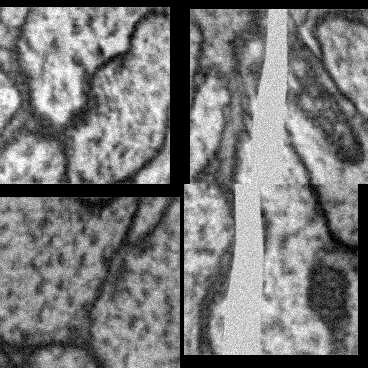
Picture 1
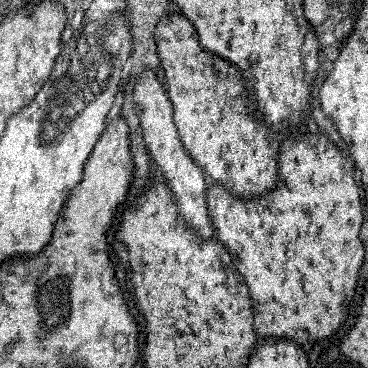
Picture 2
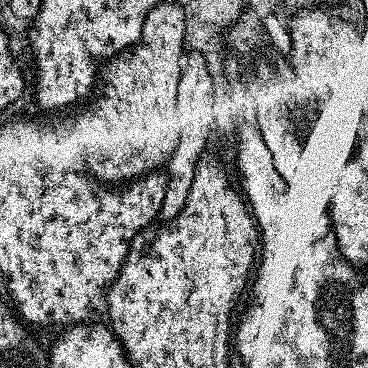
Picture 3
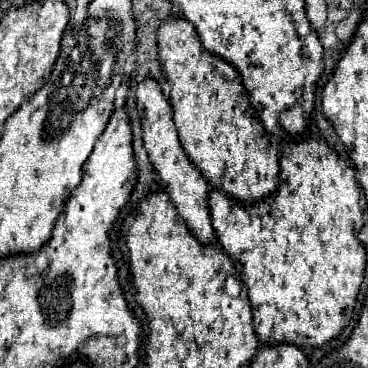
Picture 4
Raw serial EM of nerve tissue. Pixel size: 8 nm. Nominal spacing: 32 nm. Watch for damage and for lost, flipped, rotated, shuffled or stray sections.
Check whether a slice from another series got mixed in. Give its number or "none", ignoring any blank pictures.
none

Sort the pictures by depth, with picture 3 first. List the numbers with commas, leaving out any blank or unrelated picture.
3, 1, 2, 4

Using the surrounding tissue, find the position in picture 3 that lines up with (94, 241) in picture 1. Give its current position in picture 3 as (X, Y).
(112, 225)

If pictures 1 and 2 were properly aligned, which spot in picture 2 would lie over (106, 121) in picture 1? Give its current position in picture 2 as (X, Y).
(235, 116)

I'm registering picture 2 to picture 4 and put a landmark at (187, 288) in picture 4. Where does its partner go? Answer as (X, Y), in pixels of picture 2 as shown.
(187, 288)

